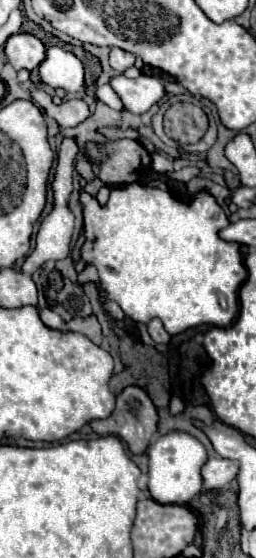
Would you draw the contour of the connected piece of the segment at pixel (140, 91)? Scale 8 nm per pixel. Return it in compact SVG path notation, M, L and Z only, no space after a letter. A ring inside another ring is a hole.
M115 75L109 83L123 101L125 111L129 113L145 113L165 95L163 83L157 77L149 77L149 75L141 75L137 79Z

